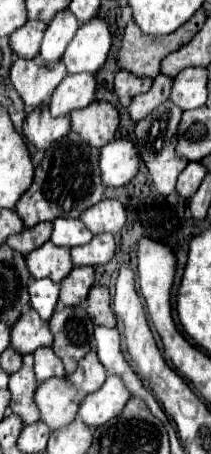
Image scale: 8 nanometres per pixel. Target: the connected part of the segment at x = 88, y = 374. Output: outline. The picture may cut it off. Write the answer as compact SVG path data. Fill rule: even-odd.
M91 350L91 352L81 360L79 368L77 368L73 374L69 374L69 378L71 378L71 382L75 384L75 388L79 388L79 392L81 392L83 396L87 396L87 394L95 392L97 388L101 388L101 384L103 384L105 378L107 378L107 370L101 366L101 362L99 362L99 358L97 358L97 352Z

